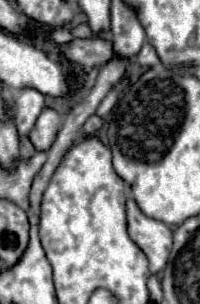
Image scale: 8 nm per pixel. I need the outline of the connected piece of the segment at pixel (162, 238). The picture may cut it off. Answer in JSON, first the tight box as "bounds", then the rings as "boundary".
{"bounds":[127,199,173,275],"boundary":[[[133,199],[127,201],[127,223],[129,223],[129,237],[143,249],[149,259],[149,271],[157,275],[165,265],[173,243],[171,229],[141,213]]]}

